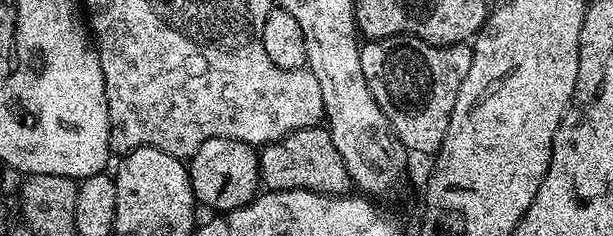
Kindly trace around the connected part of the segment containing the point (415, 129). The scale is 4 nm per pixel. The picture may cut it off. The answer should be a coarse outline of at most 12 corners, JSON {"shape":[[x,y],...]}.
{"shape":[[365,42],[362,73],[409,152],[435,156],[467,42]]}

